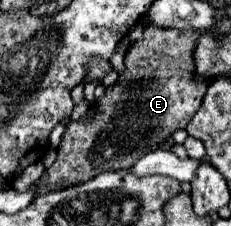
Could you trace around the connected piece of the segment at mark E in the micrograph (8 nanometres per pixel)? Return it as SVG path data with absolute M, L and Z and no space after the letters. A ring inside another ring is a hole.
M147 26L143 40L133 42L125 54L125 70L119 74L119 80L105 88L105 96L97 100L87 116L81 120L79 126L75 122L67 124L61 142L57 146L57 160L53 166L45 170L39 184L43 188L53 190L51 184L79 184L87 182L99 172L105 170L127 170L131 164L135 164L145 154L159 150L167 138L179 128L185 128L187 122L193 118L193 114L199 110L203 96L209 88L211 80L197 80L195 78L195 44L199 40L203 30L175 30L175 28L161 28L161 26Z

